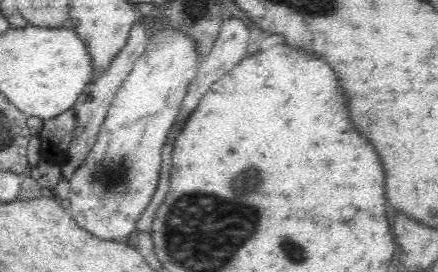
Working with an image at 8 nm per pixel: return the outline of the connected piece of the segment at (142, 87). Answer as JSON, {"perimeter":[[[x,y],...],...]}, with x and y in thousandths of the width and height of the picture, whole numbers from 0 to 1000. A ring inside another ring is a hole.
{"perimeter":[[[356,99],[331,191],[308,228],[295,287],[285,287],[285,309],[258,360],[212,544],[158,662],[160,706],[153,728],[160,743],[160,790],[187,842],[201,846],[221,875],[251,886],[281,882],[313,846],[313,816],[358,699],[363,625],[368,625],[368,551],[427,353],[427,324],[450,279],[454,243],[454,188],[441,136],[418,110]]]}

